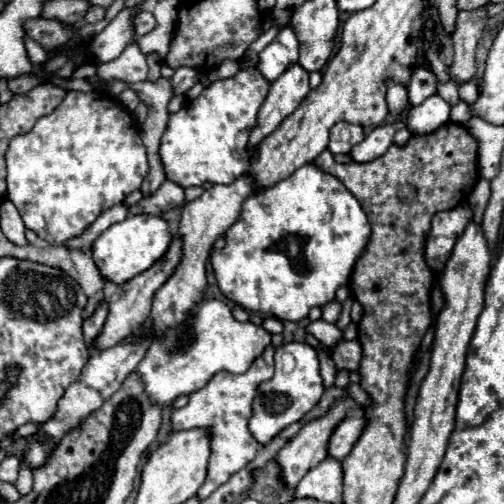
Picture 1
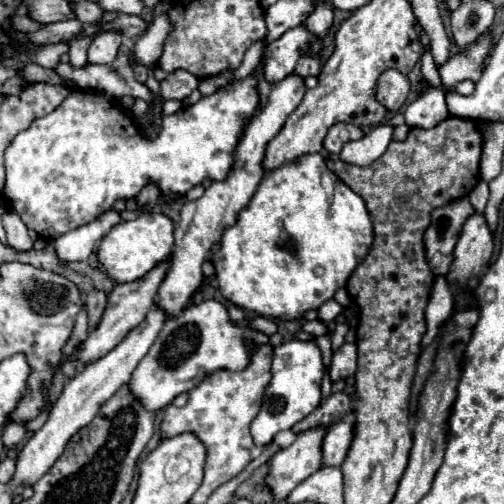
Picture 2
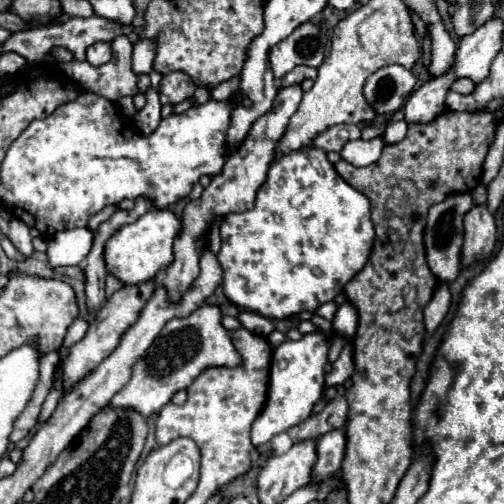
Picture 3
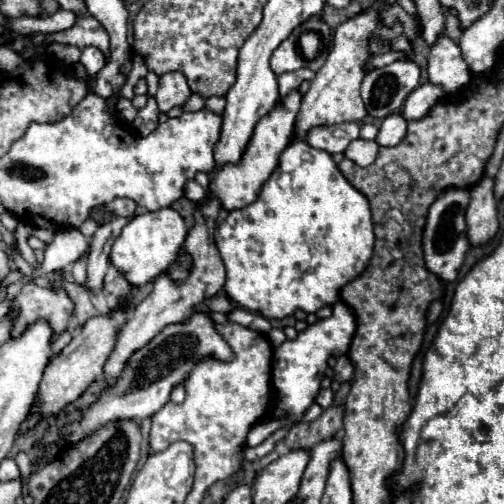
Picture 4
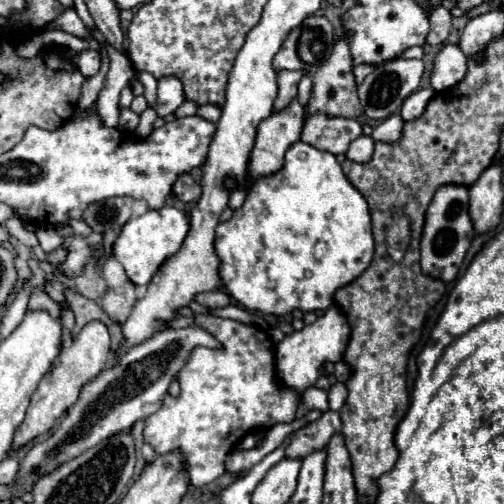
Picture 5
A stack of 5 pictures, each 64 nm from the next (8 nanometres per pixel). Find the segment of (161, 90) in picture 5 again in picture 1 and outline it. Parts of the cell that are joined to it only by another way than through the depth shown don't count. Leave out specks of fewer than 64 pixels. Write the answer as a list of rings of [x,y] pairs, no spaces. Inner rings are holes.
[[[176,68],[170,82],[172,82],[172,90],[174,90],[176,96],[186,94],[198,82],[198,70],[194,70],[194,68]]]

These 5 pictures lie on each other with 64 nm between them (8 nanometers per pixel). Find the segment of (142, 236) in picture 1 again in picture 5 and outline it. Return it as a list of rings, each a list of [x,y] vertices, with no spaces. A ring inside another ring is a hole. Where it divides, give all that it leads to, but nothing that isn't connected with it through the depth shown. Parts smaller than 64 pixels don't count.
[[[164,206],[160,210],[148,210],[142,216],[130,218],[122,226],[120,236],[114,242],[114,256],[124,266],[128,278],[134,284],[146,286],[148,280],[152,280],[154,272],[160,268],[160,264],[170,254],[176,254],[178,252],[178,248],[182,246],[182,242],[184,242],[184,238],[188,234],[188,228],[190,228],[188,216],[182,210],[174,208],[174,206]]]

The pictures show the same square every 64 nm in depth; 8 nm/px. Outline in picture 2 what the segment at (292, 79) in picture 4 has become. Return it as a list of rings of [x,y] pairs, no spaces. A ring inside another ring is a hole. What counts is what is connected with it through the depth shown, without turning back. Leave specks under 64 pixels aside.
[[[300,58],[300,64],[296,64],[294,74],[300,78],[308,78],[308,76],[318,76],[320,72],[320,58]]]

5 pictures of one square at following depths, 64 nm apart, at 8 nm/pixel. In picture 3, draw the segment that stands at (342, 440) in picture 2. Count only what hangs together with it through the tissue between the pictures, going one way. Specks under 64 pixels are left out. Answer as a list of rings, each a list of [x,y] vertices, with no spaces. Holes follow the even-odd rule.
[[[332,430],[316,442],[316,464],[312,468],[310,482],[320,484],[334,472],[338,472],[344,458],[344,430]]]

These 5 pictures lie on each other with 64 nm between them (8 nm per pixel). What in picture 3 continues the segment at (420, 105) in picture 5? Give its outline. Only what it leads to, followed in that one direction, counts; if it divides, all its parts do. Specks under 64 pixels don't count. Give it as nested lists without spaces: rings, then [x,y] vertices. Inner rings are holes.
[[[440,76],[440,80],[430,80],[410,94],[408,102],[404,104],[404,116],[408,124],[432,120],[432,116],[444,108],[442,104],[445,104],[448,80],[452,80],[452,76]]]

